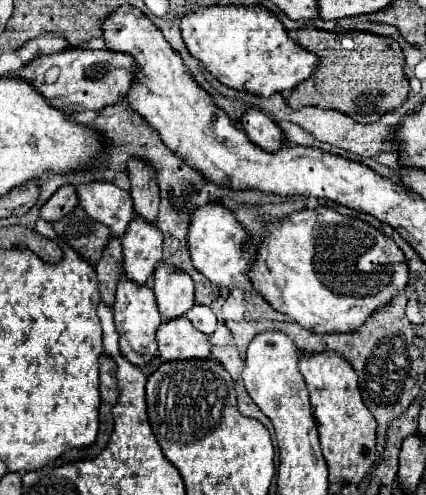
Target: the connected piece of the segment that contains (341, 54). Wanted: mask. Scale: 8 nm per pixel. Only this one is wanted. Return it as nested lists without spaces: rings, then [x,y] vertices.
[[[301,28],[297,32],[297,42],[319,56],[319,66],[315,74],[301,84],[297,84],[287,96],[287,104],[293,110],[303,106],[331,108],[351,116],[359,124],[371,124],[383,114],[399,108],[409,96],[409,82],[403,74],[403,56],[397,50],[381,58],[379,36],[369,32],[349,32],[335,34],[317,28]]]

